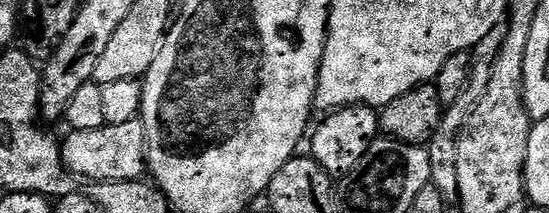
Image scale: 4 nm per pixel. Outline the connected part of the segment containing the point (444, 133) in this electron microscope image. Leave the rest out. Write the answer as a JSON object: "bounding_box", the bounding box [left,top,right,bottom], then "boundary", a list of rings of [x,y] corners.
{"bounding_box":[426,25,508,197],"boundary":[[[504,25],[490,29],[490,33],[486,33],[486,37],[482,37],[482,41],[478,41],[478,45],[472,48],[470,52],[472,57],[470,81],[466,85],[466,89],[462,89],[462,97],[458,97],[458,101],[447,104],[444,116],[434,133],[434,137],[426,145],[430,157],[431,182],[446,197],[455,196],[458,189],[458,145],[456,142],[460,136],[460,130],[464,127],[468,116],[472,114],[472,110],[480,104],[480,99],[486,93],[486,85],[490,85],[490,73],[494,69],[494,61],[502,49],[502,41],[507,32],[508,28]]]}

